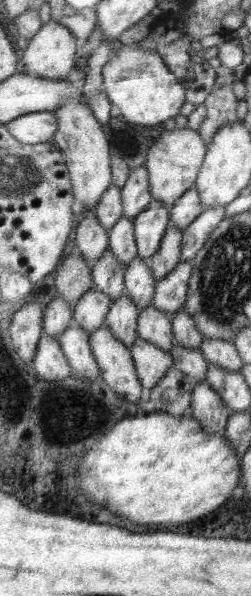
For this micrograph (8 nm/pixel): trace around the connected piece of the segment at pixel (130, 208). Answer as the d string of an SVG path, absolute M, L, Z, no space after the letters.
M142 166L131 168L120 193L123 213L132 220L139 211L142 211L153 200L149 192L147 169Z

